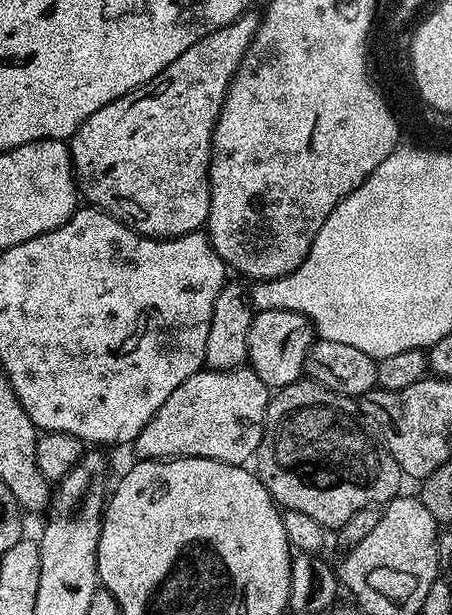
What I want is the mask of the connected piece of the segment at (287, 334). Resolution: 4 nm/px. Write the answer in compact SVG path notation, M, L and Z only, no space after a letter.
M292 310L255 311L254 321L248 334L249 367L266 383L266 387L277 390L295 384L303 379L306 359L314 344L316 333L314 323L304 314L296 314Z

